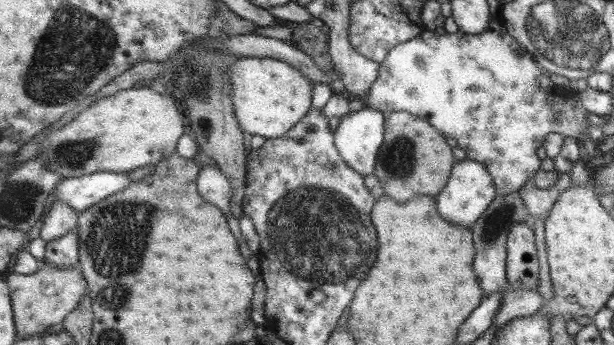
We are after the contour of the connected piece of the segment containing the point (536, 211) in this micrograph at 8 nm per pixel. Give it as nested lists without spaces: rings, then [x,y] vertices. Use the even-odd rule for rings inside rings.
[[[561,173],[555,185],[548,189],[539,189],[529,181],[518,190],[518,194],[521,194],[522,202],[525,203],[531,220],[544,219],[551,210],[552,202],[569,186],[570,174]]]

